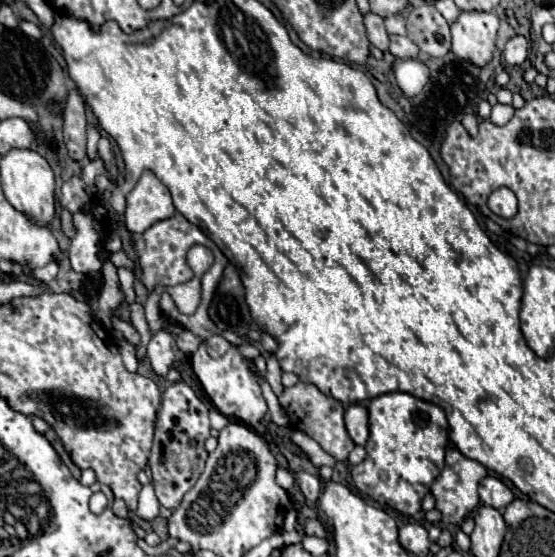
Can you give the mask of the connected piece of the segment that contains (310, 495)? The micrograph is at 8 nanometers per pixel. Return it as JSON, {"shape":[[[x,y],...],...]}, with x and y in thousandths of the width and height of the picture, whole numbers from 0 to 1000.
{"shape":[[[541,847],[537,851],[537,873],[544,880],[544,887],[551,890],[551,898],[573,898],[577,890],[577,862],[569,851],[555,851],[555,847]]]}

